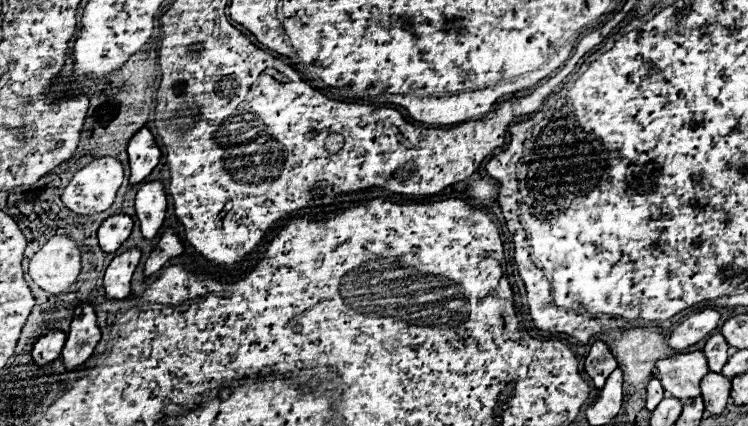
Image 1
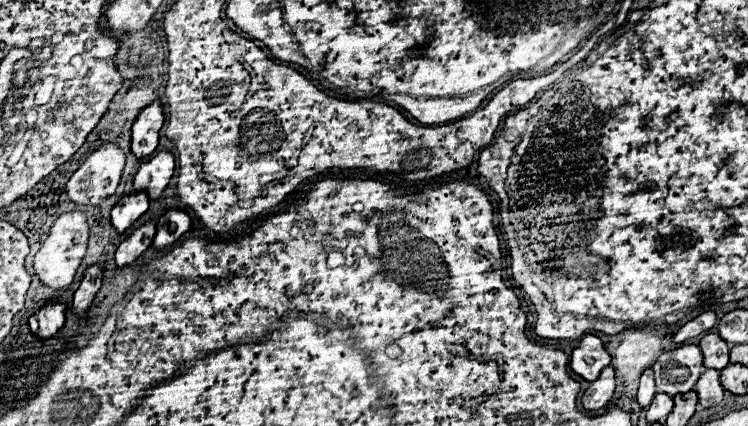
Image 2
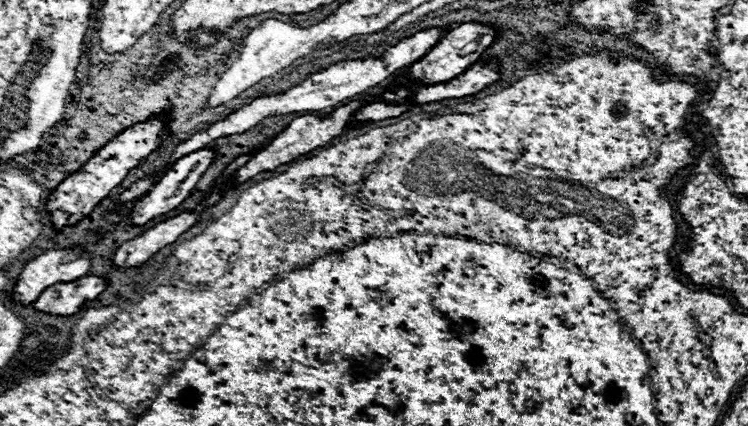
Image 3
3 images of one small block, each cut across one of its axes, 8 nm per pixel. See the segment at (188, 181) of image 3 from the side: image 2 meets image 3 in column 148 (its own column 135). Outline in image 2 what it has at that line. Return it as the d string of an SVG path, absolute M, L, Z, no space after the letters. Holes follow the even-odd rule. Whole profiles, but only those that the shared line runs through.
M144 190L140 192L134 192L134 194L128 194L124 196L114 208L112 208L112 224L114 228L122 234L124 230L128 230L134 220L138 220L146 210L148 210L148 204L150 204L150 198Z

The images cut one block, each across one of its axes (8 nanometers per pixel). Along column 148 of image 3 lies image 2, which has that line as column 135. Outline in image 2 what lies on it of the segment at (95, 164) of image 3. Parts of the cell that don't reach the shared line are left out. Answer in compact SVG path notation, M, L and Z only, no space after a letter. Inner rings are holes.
M154 100L138 114L132 126L132 152L136 156L148 156L158 146L158 132L164 124L164 110L160 100Z

